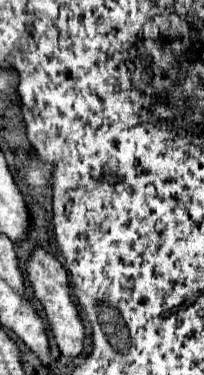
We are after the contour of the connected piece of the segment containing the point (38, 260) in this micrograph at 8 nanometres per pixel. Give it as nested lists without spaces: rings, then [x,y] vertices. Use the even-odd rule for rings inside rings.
[[[36,248],[32,252],[30,262],[28,262],[28,280],[30,280],[30,286],[32,286],[34,294],[36,294],[36,298],[44,304],[44,312],[46,312],[48,324],[52,328],[52,334],[56,338],[56,344],[58,344],[62,356],[66,356],[66,358],[80,356],[80,352],[84,350],[86,332],[84,332],[84,324],[82,324],[80,312],[78,312],[78,308],[76,308],[76,304],[72,300],[68,274],[62,268],[62,264],[54,256],[50,256],[46,250]]]

